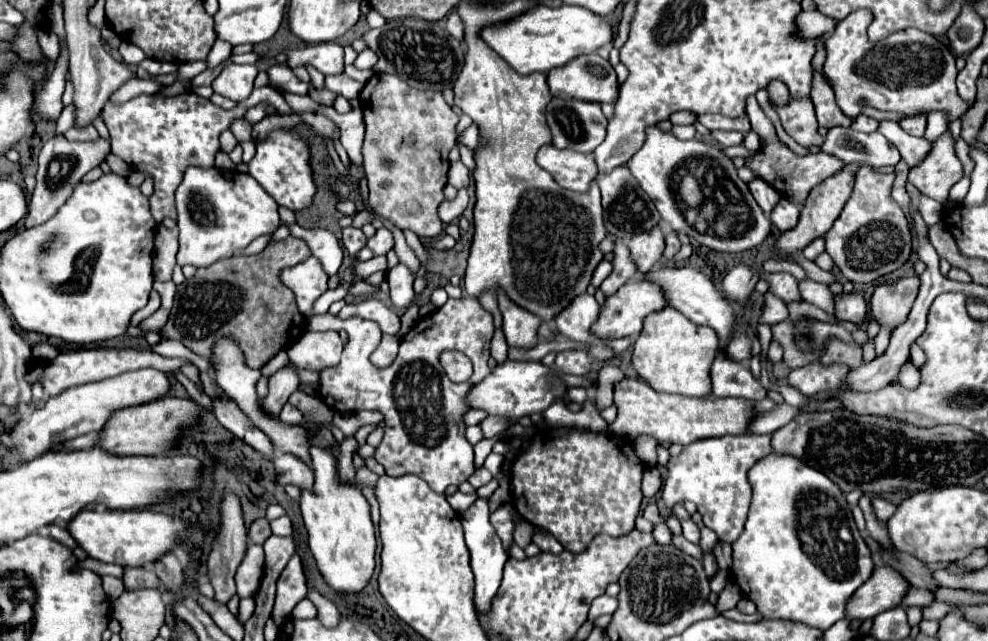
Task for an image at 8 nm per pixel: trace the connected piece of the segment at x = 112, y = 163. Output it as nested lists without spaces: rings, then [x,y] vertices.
[[[110,153],[108,157],[106,157],[106,163],[108,163],[108,167],[114,171],[114,173],[118,173],[118,175],[130,175],[130,167],[120,159],[120,157],[116,157],[114,153]]]

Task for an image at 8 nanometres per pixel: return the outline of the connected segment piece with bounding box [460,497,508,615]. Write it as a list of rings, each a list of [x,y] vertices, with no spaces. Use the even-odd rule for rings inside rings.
[[[478,497],[466,513],[462,513],[460,521],[464,525],[464,535],[466,535],[466,545],[470,549],[470,563],[472,563],[472,571],[474,571],[474,581],[476,581],[476,587],[474,587],[474,605],[476,605],[476,611],[480,615],[486,615],[490,613],[490,607],[492,607],[492,599],[500,587],[500,581],[502,581],[502,569],[504,569],[504,563],[508,559],[508,555],[504,553],[504,547],[500,543],[500,539],[496,537],[490,521],[488,521],[488,515],[490,515],[490,505],[488,505],[488,499],[486,497]]]

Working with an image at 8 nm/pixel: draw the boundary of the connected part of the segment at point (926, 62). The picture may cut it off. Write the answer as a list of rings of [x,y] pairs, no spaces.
[[[860,9],[850,13],[846,19],[842,19],[834,33],[826,39],[826,63],[824,63],[824,73],[828,75],[828,79],[832,81],[832,89],[836,93],[836,103],[840,105],[840,109],[844,111],[844,115],[854,117],[854,109],[858,109],[860,99],[864,99],[870,107],[876,107],[880,111],[896,111],[902,115],[928,115],[932,111],[944,111],[948,113],[948,123],[958,119],[960,115],[966,113],[968,105],[966,101],[962,101],[962,97],[958,97],[956,91],[956,61],[952,51],[942,45],[936,37],[918,31],[918,29],[906,29],[906,31],[898,31],[892,33],[890,37],[872,43],[866,39],[866,30],[873,21],[874,15],[870,13],[870,9]]]

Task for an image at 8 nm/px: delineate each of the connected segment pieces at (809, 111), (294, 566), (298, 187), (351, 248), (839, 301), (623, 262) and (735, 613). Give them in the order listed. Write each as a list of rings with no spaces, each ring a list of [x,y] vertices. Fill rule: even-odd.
[[[790,99],[786,107],[776,109],[780,115],[780,123],[800,145],[822,145],[822,137],[818,135],[818,123],[814,115],[814,105],[810,99]]]
[[[294,555],[290,559],[290,563],[286,565],[286,569],[278,577],[276,603],[274,603],[274,611],[272,611],[276,625],[282,625],[290,617],[294,605],[298,601],[302,601],[304,597],[306,597],[306,577],[304,577],[304,571],[302,571],[300,557]]]
[[[292,129],[272,131],[266,141],[256,143],[256,157],[248,163],[248,173],[264,187],[264,191],[270,197],[274,197],[278,205],[298,211],[312,203],[312,197],[316,191],[308,155],[310,155],[308,145]]]
[[[354,227],[342,229],[342,235],[344,235],[344,247],[350,255],[356,255],[368,241],[368,237],[360,229],[354,229]]]
[[[842,293],[842,295],[836,295],[834,301],[836,301],[836,317],[838,319],[862,323],[868,315],[868,307],[860,293],[848,293],[848,295]]]
[[[620,237],[614,239],[614,261],[612,261],[612,273],[604,279],[604,283],[600,285],[600,289],[604,291],[604,295],[612,295],[616,293],[616,289],[620,285],[624,285],[628,279],[632,279],[636,275],[636,265],[630,257],[630,249],[624,245],[624,241]]]
[[[737,608],[727,610],[722,615],[728,619],[732,619],[739,622],[755,623],[762,619],[759,614],[746,615],[741,613]]]

